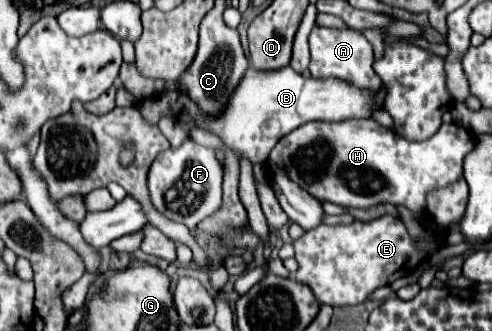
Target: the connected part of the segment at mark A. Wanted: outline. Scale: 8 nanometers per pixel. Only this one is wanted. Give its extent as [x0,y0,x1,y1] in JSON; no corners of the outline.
[310,27,380,91]

